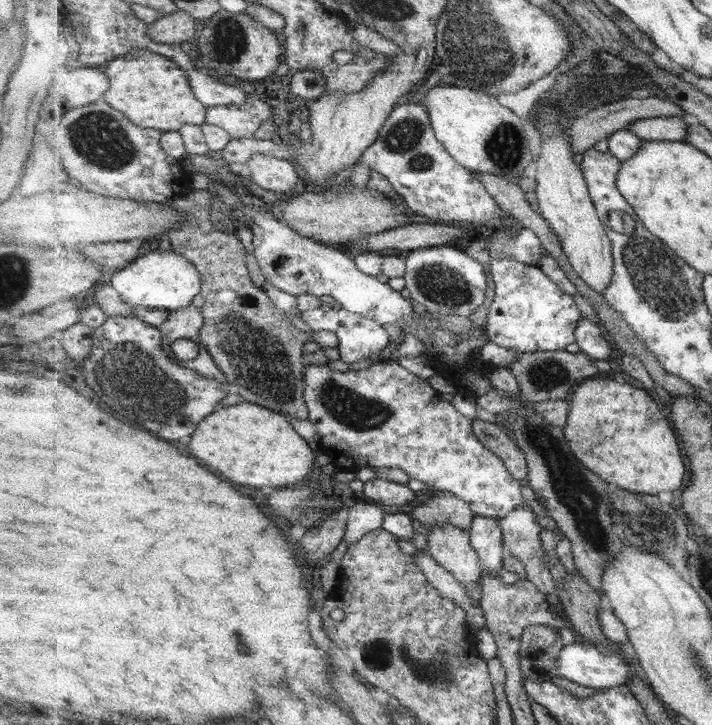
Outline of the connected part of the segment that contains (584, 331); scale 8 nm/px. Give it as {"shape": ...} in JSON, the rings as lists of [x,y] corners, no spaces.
{"shape":[[[583,317],[579,320],[576,328],[576,344],[581,352],[595,360],[607,361],[613,352],[606,329],[589,318]]]}

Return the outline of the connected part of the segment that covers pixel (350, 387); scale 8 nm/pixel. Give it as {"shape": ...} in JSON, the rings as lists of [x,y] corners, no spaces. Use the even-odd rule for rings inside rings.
{"shape":[[[388,359],[366,369],[331,371],[327,365],[306,365],[304,399],[320,442],[329,448],[331,463],[340,470],[355,472],[363,467],[401,469],[412,478],[425,482],[434,491],[447,490],[468,502],[475,515],[496,519],[509,516],[525,504],[523,485],[505,466],[499,455],[485,446],[474,433],[473,419],[463,416],[451,401],[443,400],[426,379],[407,370],[404,363]]]}

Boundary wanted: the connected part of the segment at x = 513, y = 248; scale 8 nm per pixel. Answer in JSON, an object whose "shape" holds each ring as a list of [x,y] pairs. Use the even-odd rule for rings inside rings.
{"shape":[[[523,227],[515,238],[511,238],[509,232],[503,229],[493,233],[487,240],[490,260],[515,260],[535,265],[543,258],[543,243],[529,228]]]}

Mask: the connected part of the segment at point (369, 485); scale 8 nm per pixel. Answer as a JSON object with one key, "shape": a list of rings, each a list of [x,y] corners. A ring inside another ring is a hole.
{"shape":[[[375,478],[364,483],[363,495],[375,503],[389,509],[398,508],[415,499],[417,492],[413,492],[406,484],[391,482],[384,478]]]}

